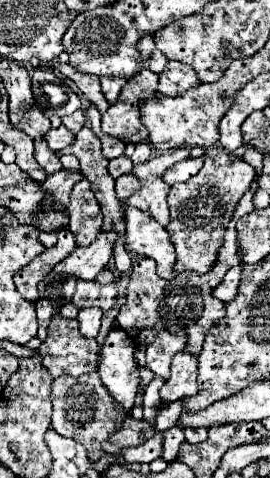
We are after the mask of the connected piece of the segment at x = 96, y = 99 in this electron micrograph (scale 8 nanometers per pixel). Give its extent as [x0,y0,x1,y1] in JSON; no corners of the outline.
[51,61,109,115]

